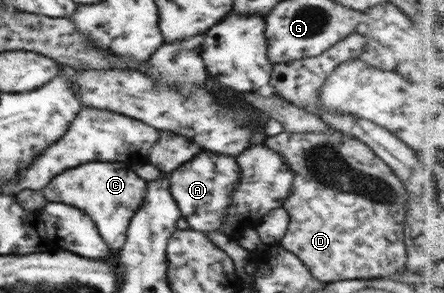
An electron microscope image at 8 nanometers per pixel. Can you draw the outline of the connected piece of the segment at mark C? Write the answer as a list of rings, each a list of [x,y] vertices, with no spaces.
[[[89,161],[63,170],[43,188],[49,202],[64,203],[83,210],[97,226],[99,235],[112,252],[124,247],[130,219],[136,215],[145,198],[147,182],[133,170],[131,163]]]

